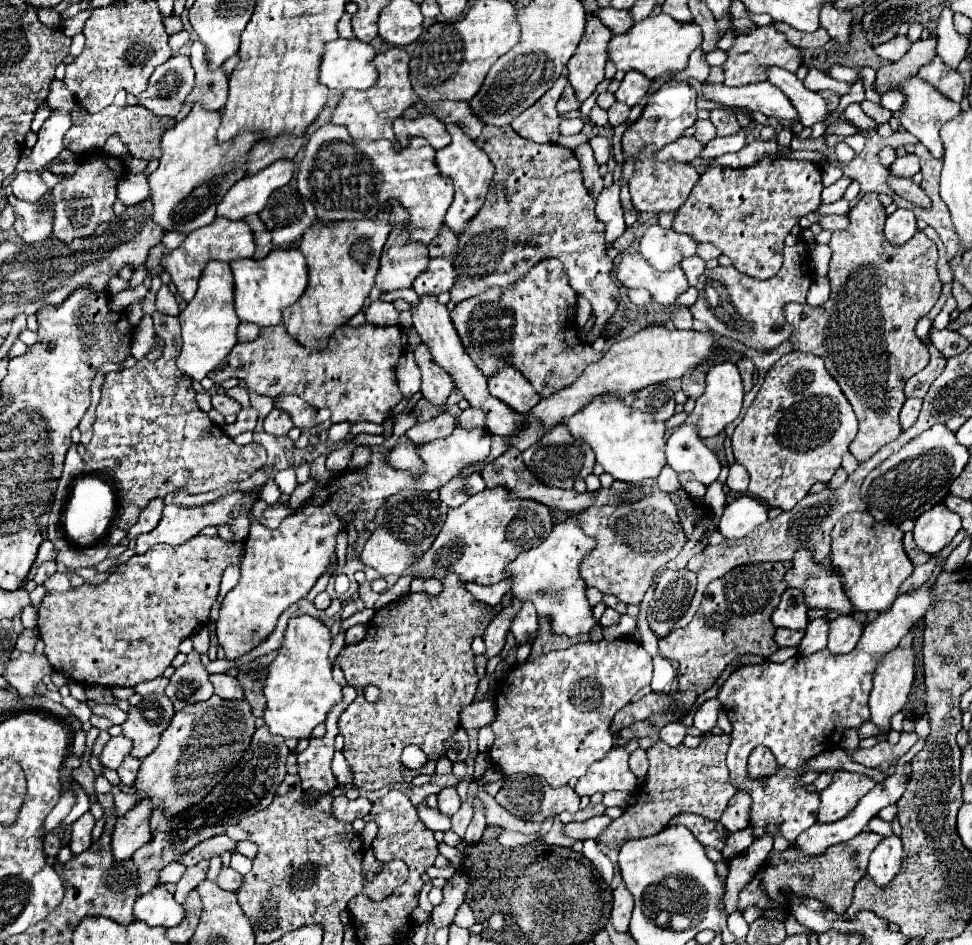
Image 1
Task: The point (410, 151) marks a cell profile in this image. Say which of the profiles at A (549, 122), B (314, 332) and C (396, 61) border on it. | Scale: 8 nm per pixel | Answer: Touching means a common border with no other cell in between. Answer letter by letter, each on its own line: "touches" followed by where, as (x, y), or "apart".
A: apart
B: touches (354, 219)
C: touches (350, 134)

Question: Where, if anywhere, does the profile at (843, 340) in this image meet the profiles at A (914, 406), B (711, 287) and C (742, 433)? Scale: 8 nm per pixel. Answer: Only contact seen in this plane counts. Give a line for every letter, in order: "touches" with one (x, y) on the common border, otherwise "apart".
A: touches (899, 415)
B: touches (786, 318)
C: touches (840, 389)

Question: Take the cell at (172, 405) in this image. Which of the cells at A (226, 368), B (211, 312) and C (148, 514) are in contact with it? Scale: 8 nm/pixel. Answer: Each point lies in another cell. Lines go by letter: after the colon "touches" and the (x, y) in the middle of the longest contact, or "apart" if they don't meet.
A: apart
B: touches (180, 351)
C: touches (143, 509)

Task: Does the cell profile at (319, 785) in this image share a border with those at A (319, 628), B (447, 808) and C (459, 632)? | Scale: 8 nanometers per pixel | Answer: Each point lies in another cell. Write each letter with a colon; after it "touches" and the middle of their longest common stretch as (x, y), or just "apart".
A: touches (333, 705)
B: apart
C: touches (346, 706)

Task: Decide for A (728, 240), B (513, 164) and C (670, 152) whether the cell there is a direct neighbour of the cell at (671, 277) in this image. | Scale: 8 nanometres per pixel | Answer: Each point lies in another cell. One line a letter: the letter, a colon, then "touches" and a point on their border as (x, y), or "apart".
A: apart
B: touches (613, 277)
C: apart

